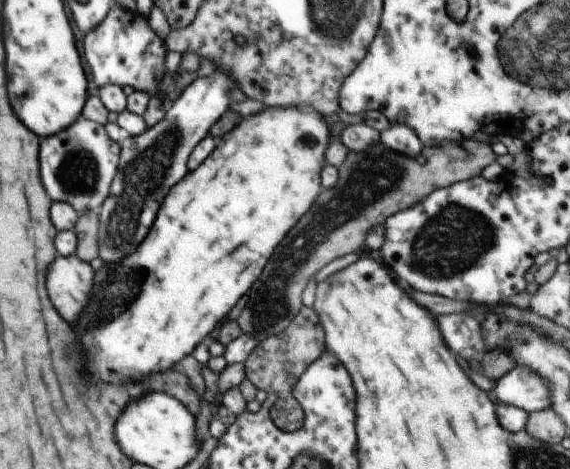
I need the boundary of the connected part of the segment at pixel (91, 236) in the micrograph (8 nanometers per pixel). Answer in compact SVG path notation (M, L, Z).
M97 211L84 212L79 215L79 221L75 227L76 252L81 261L88 264L98 257L98 230L99 218Z

